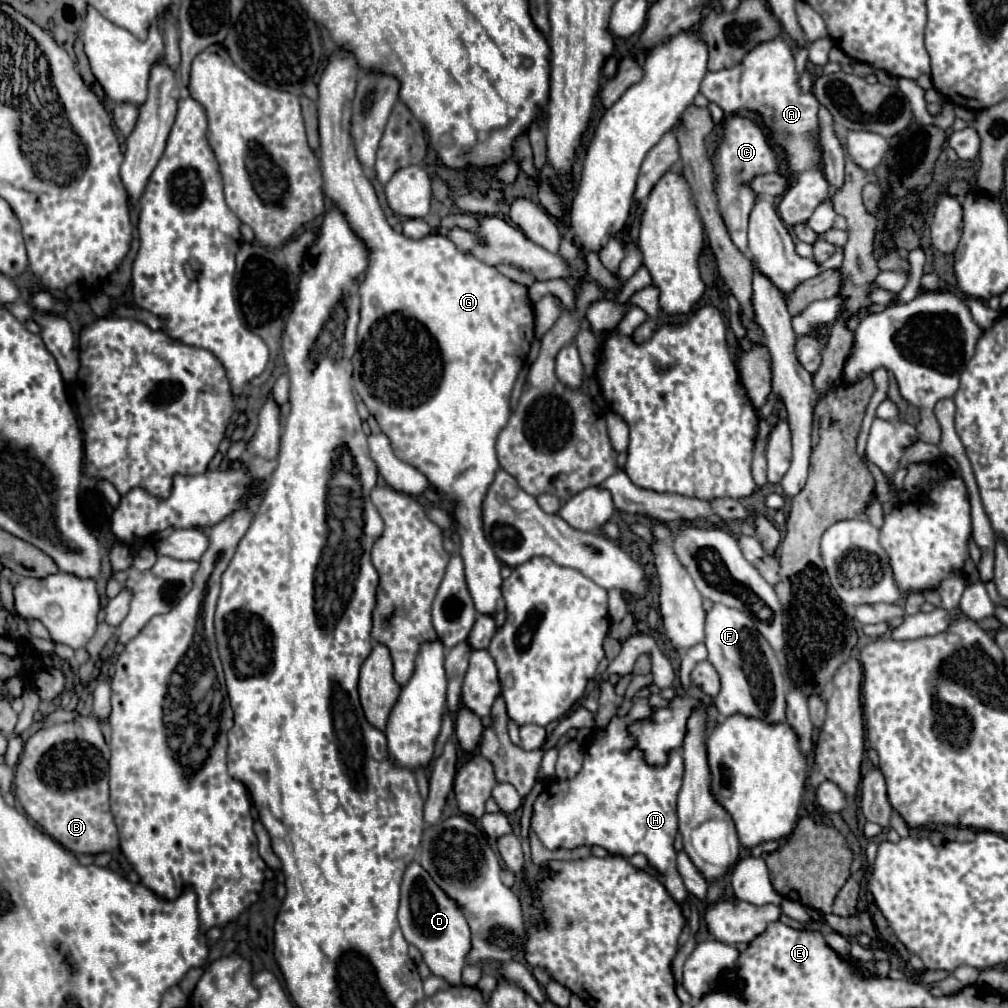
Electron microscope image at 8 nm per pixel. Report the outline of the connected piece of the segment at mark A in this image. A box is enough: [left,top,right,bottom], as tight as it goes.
[700,38,830,224]

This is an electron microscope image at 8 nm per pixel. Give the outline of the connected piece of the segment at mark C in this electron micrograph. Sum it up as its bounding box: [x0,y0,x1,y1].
[714,116,776,254]

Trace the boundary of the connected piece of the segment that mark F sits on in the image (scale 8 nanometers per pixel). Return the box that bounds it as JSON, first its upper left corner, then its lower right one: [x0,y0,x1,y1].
[706,604,786,722]

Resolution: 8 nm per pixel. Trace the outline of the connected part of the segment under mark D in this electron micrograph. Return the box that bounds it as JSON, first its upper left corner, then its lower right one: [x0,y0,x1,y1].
[398,862,470,986]

